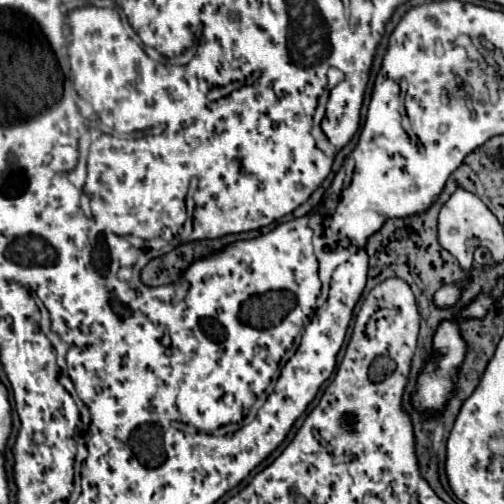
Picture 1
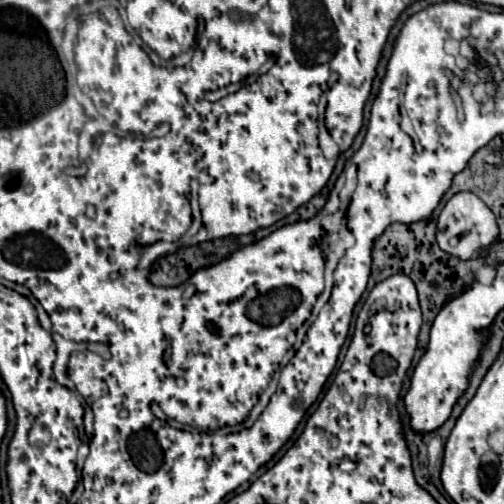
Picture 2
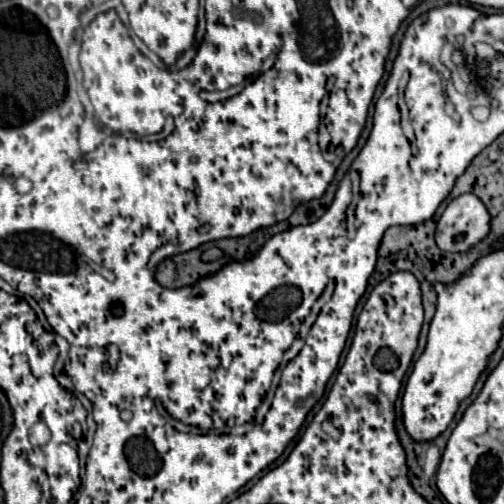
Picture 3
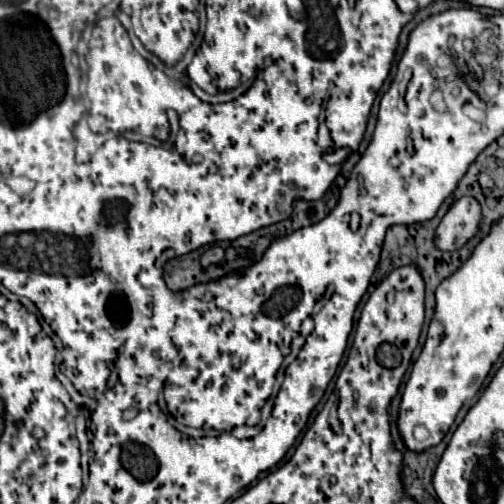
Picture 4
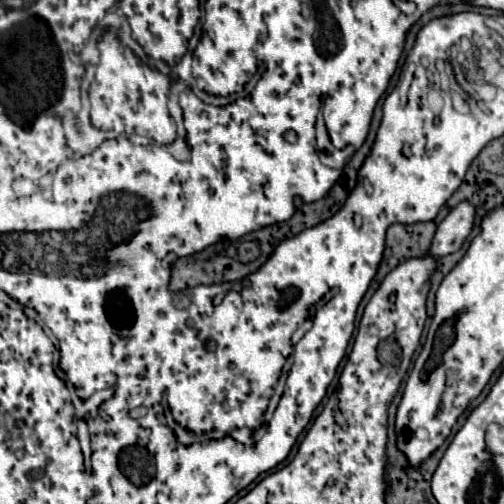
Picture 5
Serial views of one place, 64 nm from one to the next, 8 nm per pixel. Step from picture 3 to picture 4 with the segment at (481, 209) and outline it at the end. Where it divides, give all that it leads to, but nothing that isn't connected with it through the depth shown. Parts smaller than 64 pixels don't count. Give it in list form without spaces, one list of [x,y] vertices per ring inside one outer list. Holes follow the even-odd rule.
[[[476,198],[456,200],[436,228],[434,244],[438,250],[460,250],[476,232],[482,212]]]

